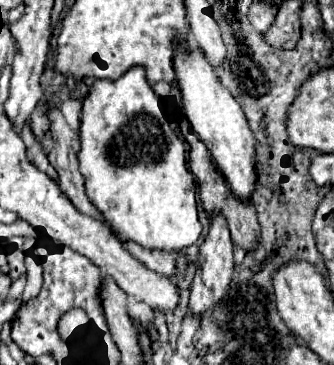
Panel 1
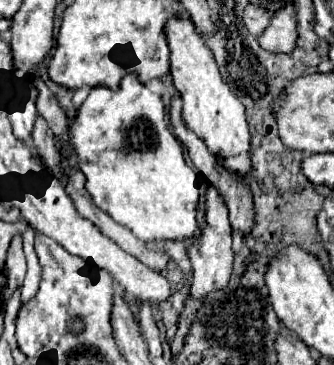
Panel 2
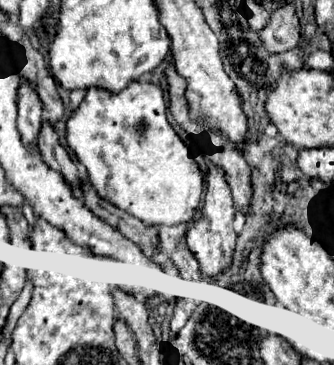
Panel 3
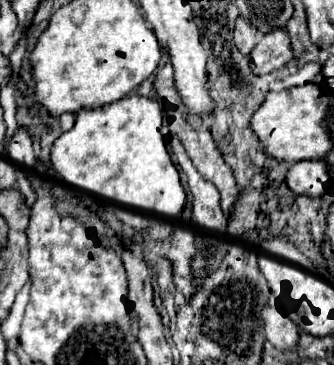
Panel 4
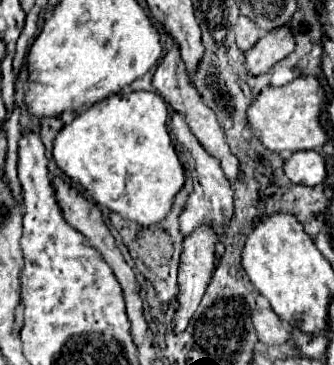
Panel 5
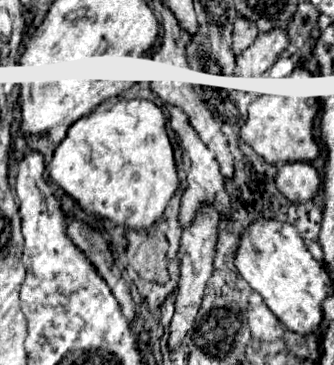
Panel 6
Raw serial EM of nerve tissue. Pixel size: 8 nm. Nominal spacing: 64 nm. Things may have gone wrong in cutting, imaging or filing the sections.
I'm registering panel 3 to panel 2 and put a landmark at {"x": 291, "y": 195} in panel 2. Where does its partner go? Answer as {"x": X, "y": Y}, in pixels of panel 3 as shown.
{"x": 293, "y": 189}

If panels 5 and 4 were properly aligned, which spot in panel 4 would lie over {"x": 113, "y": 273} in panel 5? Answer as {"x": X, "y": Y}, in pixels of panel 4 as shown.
{"x": 120, "y": 257}

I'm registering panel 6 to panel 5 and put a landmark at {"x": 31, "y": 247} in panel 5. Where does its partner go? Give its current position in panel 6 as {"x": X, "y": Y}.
{"x": 30, "y": 262}

